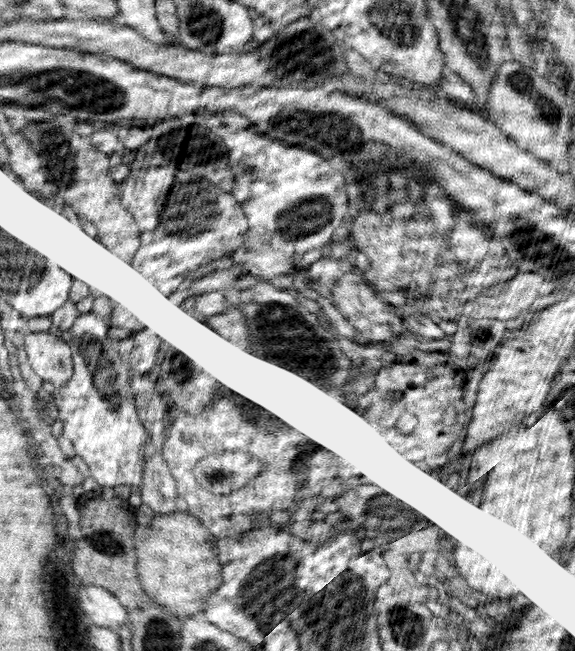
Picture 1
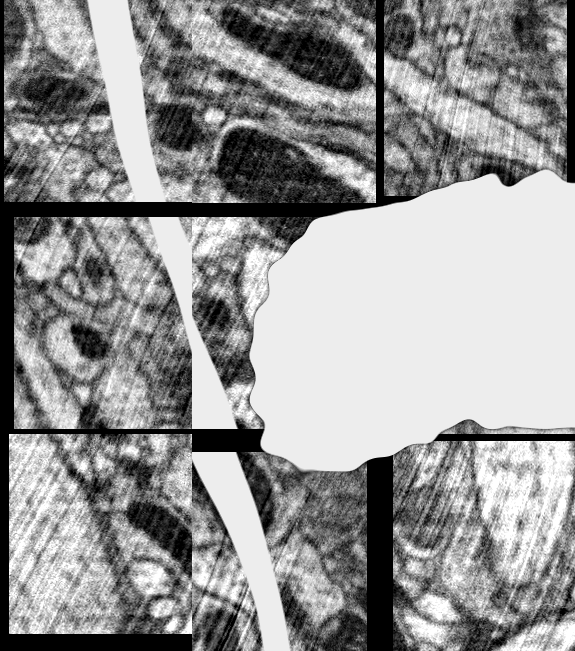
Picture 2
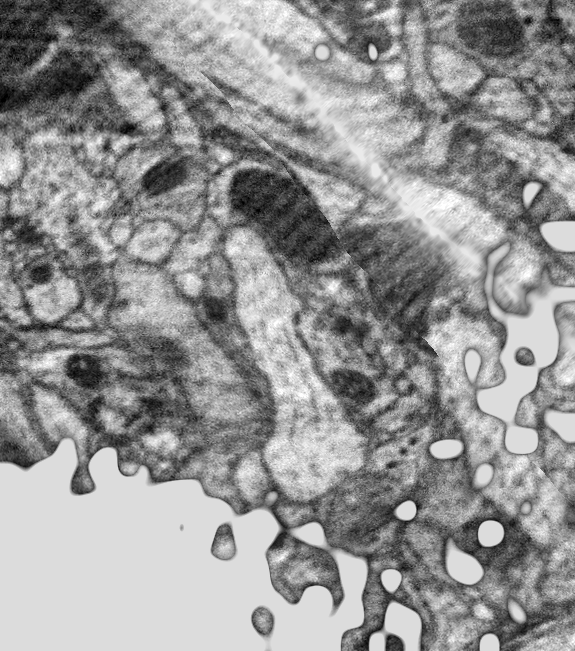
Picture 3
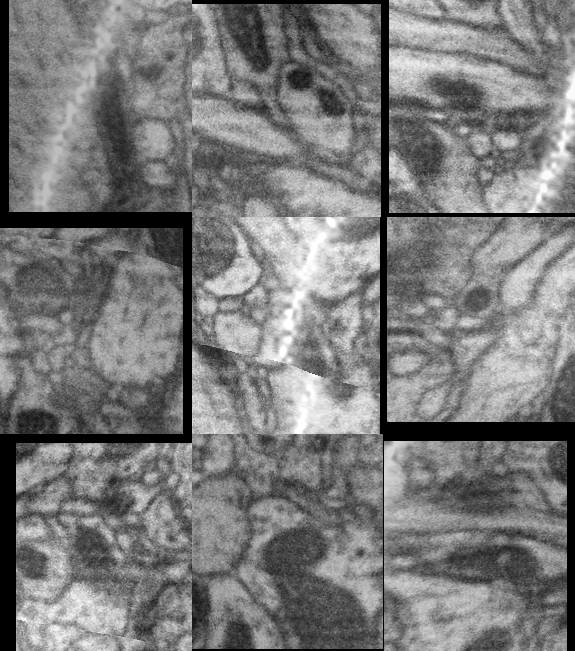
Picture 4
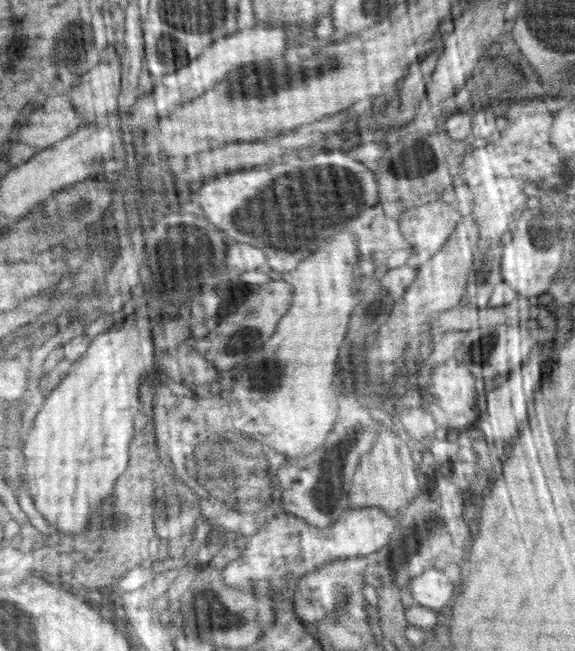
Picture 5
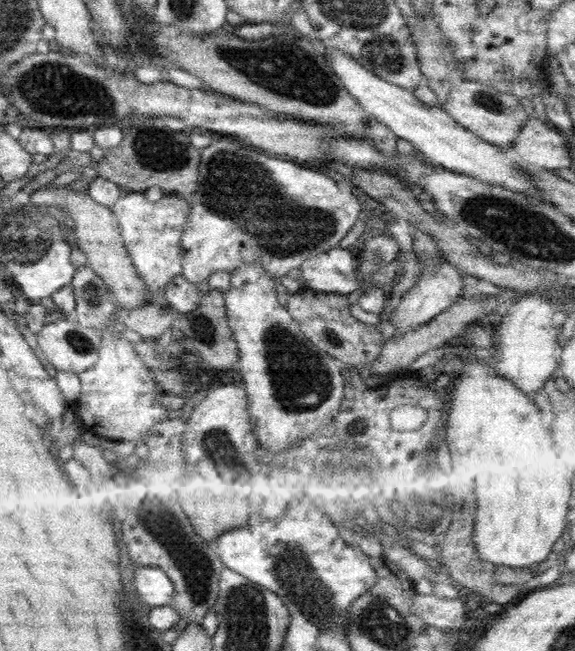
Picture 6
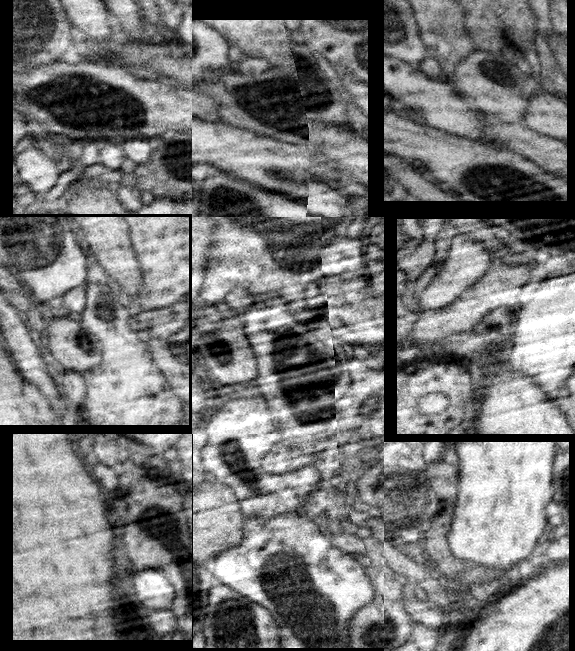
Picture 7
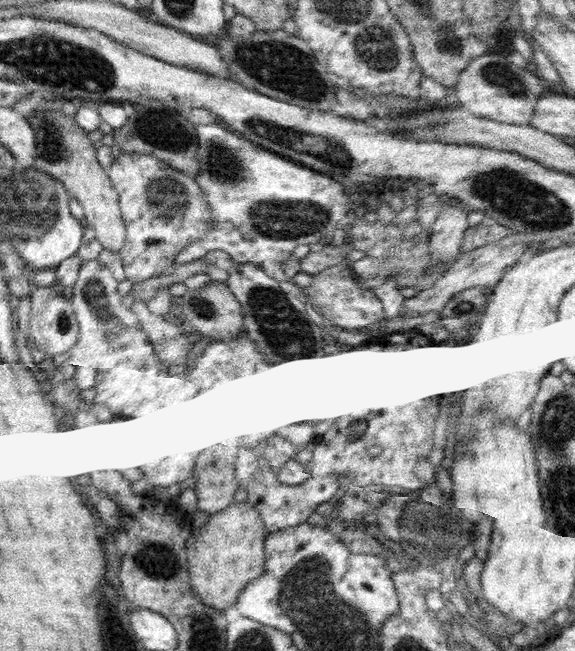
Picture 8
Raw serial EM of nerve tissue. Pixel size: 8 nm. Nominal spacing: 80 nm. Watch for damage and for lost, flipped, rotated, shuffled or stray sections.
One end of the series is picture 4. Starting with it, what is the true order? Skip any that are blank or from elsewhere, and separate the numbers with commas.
4, 1, 8, 7, 6, 2, 5, 3

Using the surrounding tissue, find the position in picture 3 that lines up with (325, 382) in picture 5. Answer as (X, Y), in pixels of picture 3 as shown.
(280, 421)

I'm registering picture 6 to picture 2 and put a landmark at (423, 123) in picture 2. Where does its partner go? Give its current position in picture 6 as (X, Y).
(410, 149)

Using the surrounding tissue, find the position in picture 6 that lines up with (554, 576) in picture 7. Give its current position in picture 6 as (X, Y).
(574, 581)

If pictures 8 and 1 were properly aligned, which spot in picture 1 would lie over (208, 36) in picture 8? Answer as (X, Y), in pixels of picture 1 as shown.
(232, 44)

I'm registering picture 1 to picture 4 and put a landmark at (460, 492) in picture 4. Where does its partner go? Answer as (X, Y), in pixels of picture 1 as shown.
(289, 52)

